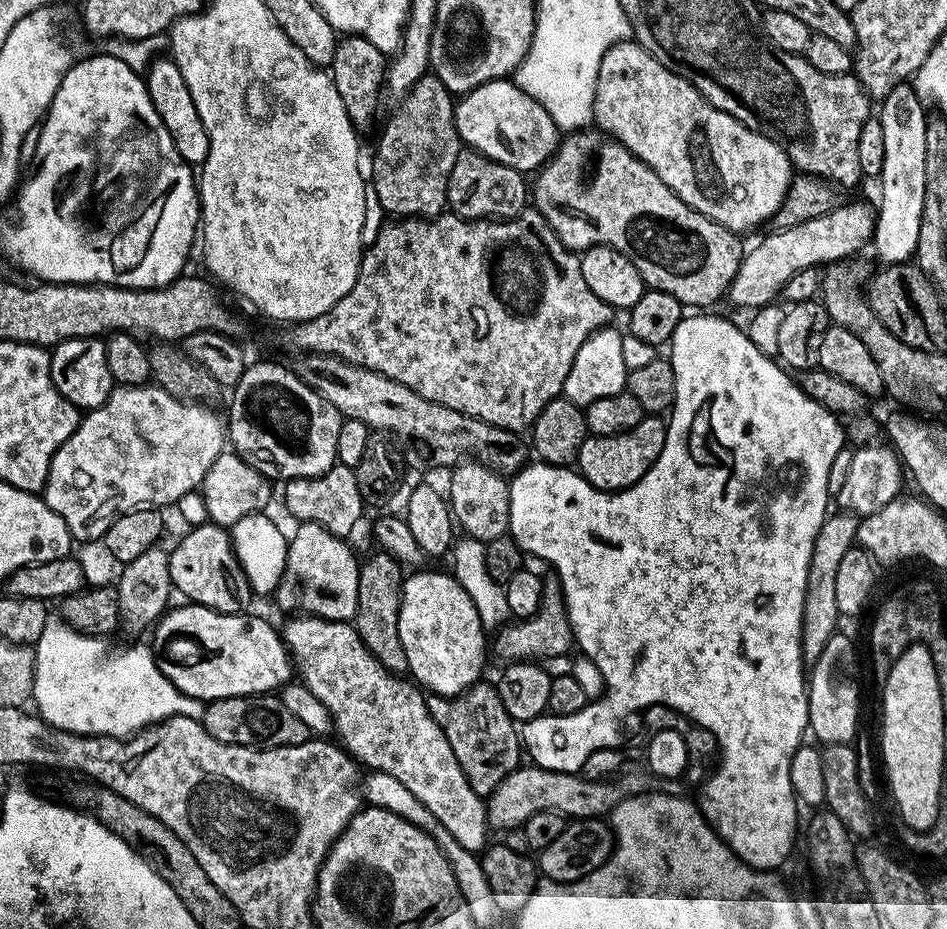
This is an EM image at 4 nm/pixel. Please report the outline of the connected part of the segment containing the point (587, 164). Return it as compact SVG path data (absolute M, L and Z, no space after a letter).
M596 128L565 135L547 164L535 173L534 179L535 211L544 215L565 248L571 248L577 254L596 244L618 250L634 262L649 289L674 294L680 304L692 310L704 310L707 304L725 299L746 251L745 245L740 245L741 237L686 206L686 202L672 193L672 188L666 186L650 166L633 156L612 136Z

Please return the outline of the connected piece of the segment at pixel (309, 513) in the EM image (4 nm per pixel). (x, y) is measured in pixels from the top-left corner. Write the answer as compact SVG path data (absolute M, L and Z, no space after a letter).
M339 462L333 464L330 470L326 470L320 476L289 480L283 487L284 504L288 507L289 514L293 516L293 521L317 524L330 530L330 534L341 538L351 537L350 534L355 530L360 515L366 511L364 499L358 490L355 468L348 468Z

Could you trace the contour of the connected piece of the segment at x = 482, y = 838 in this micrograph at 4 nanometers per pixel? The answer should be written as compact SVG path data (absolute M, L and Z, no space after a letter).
M319 616L288 618L285 620L288 621L285 622L284 628L282 627L284 647L288 649L288 654L292 657L292 662L299 679L310 690L310 694L314 694L314 698L318 698L318 702L322 702L322 706L326 706L326 710L330 710L332 727L335 735L337 737L340 735L338 740L344 751L353 760L363 765L365 769L368 767L368 770L372 772L385 772L390 774L390 778L398 778L398 782L402 782L402 786L406 786L406 790L410 790L410 794L414 794L414 798L418 798L418 802L422 802L422 806L426 806L426 810L430 810L430 814L434 814L434 818L438 818L438 822L442 822L442 826L446 826L446 830L450 830L450 834L454 838L454 842L458 842L458 846L462 846L466 850L477 854L483 853L490 843L490 837L488 837L488 832L490 833L488 809L482 797L474 794L474 790L470 790L470 782L466 782L466 774L462 774L462 766L458 766L458 758L454 758L454 750L450 750L450 742L446 742L446 734L442 734L438 722L434 722L434 718L430 714L425 693L411 679L397 678L393 673L385 670L374 658L374 654L370 654L370 650L366 650L362 638L351 623L342 620L321 620Z

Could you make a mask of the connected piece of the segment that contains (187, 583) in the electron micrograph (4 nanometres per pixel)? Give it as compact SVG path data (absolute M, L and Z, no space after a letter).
M207 522L189 527L187 531L188 533L177 542L176 549L172 548L169 553L170 578L173 589L177 593L181 592L185 601L213 608L216 612L243 613L244 607L251 600L254 600L254 593L246 574L243 572L239 558L236 556L229 529L222 528L219 524Z

